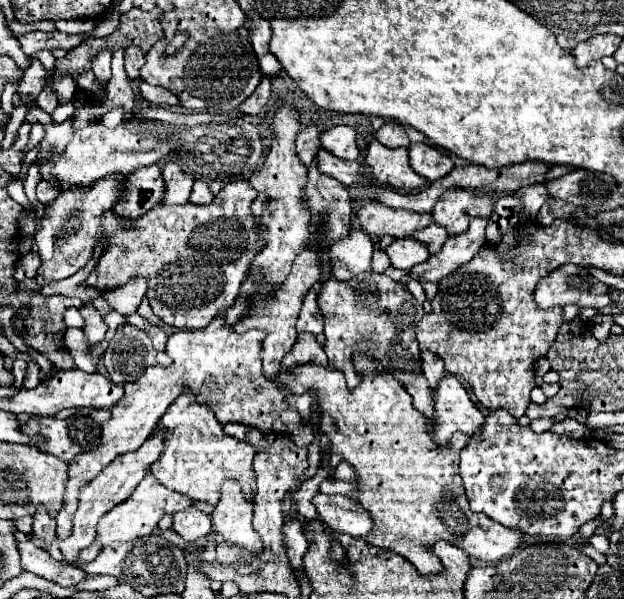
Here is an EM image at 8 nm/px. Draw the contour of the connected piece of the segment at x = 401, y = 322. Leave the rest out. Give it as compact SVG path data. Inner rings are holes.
M362 273L346 283L338 279L328 279L316 287L316 293L318 305L326 317L324 351L330 363L346 375L346 383L350 389L354 389L360 381L350 361L354 351L364 351L366 355L380 355L380 363L400 383L410 383L414 381L414 375L422 373L420 349L412 323L420 321L424 309L412 297L404 283L396 283L386 275Z

